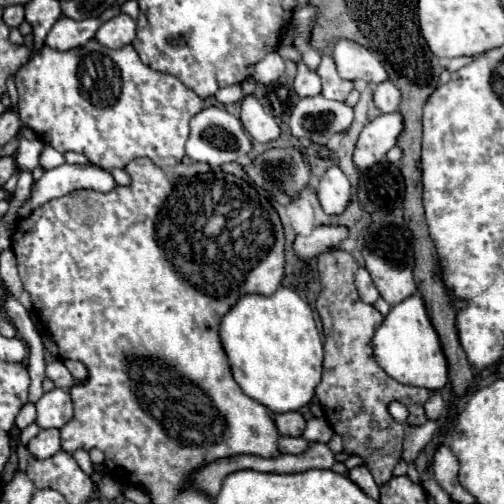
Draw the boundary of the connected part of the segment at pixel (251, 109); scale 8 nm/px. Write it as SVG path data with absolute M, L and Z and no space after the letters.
M248 94L242 100L240 120L242 120L244 128L248 130L248 134L262 144L268 144L280 136L280 128L278 128L276 120L264 112L262 104L258 102L258 98L254 94Z

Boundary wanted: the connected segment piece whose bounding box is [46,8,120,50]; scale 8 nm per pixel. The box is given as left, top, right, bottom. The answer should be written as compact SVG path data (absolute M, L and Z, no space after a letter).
M110 8L108 12L96 16L96 20L72 20L72 18L60 18L56 20L56 24L52 26L52 30L46 36L46 44L54 50L72 50L72 48L80 48L84 46L88 40L94 38L96 30L110 20L114 14L118 14L120 10Z

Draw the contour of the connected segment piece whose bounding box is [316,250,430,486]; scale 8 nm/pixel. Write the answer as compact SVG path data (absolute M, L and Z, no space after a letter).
M328 250L318 256L322 292L316 300L316 308L322 318L324 332L324 372L322 382L316 388L316 400L322 404L334 432L342 436L344 454L360 456L376 484L384 486L402 458L402 442L406 436L406 426L394 422L388 414L388 402L404 402L410 412L408 426L422 426L428 420L424 416L424 404L430 398L430 390L400 384L376 364L372 354L372 336L384 318L372 304L360 300L354 284L356 270L358 262L344 250Z

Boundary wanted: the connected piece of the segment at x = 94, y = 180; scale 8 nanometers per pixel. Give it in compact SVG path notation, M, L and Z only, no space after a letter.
M62 164L54 170L46 170L42 174L42 178L36 184L32 184L30 198L20 208L18 216L26 218L40 204L44 204L52 198L70 194L80 188L90 188L96 192L110 192L116 188L116 180L108 170L102 170L92 164L86 164L86 166Z

